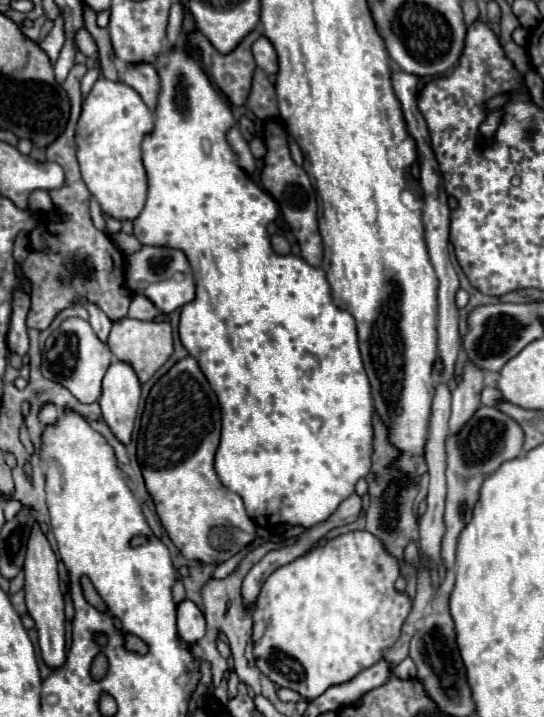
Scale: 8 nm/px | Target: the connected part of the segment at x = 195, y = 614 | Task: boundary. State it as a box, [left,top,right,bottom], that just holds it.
[177,599,205,645]

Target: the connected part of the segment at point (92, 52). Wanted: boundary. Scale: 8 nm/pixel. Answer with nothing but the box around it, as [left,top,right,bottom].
[75,27,97,61]

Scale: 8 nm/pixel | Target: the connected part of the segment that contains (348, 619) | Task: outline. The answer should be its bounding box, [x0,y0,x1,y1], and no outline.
[253,531,413,701]

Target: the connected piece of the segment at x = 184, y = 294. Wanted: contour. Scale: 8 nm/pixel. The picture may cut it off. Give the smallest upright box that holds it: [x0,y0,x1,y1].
[127,247,195,313]

